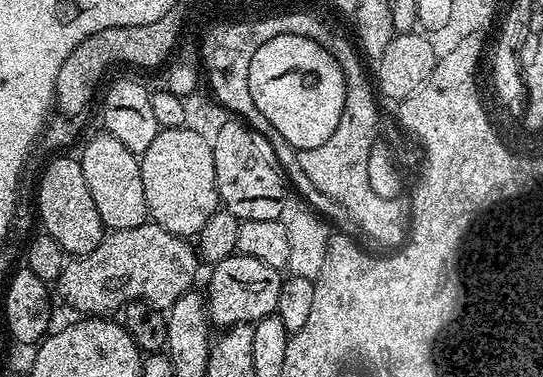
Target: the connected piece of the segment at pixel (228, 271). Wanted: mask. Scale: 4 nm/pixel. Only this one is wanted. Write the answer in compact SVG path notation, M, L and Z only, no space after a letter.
M240 253L233 254L229 256L228 259L222 259L220 263L214 264L210 268L209 271L209 278L211 280L207 283L207 291L205 290L205 302L207 305L207 314L214 326L216 328L223 327L222 329L230 329L232 327L236 327L239 323L249 323L249 324L256 324L259 320L264 319L266 315L273 315L276 314L277 308L279 306L279 298L281 297L281 293L283 292L283 284L285 282L284 276L281 277L280 269L273 268L266 264L263 260L258 260L257 257L247 256Z

